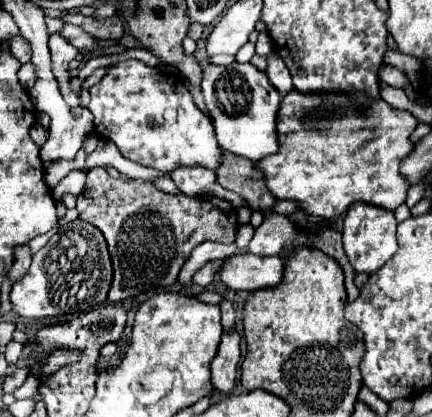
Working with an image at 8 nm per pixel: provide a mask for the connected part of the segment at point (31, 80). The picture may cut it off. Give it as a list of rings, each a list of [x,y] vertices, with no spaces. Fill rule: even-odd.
[[[24,63],[24,65],[20,67],[20,71],[18,71],[18,79],[20,79],[20,85],[22,85],[26,91],[30,91],[30,89],[36,85],[36,81],[38,81],[34,63]]]

